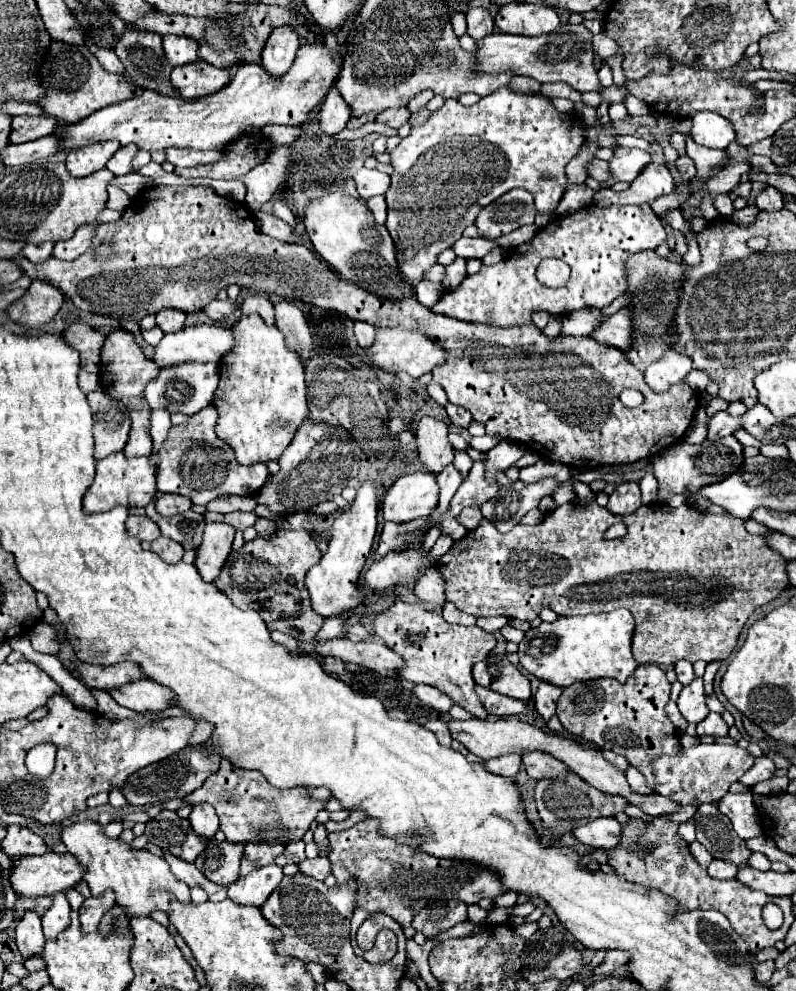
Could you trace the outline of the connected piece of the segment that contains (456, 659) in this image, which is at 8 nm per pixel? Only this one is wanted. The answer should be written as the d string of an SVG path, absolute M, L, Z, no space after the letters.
M397 599L389 611L375 615L371 621L371 629L373 635L377 635L389 649L403 657L403 667L397 671L397 677L401 681L427 683L431 687L437 687L443 693L449 693L455 703L465 707L477 719L487 717L487 711L483 709L475 693L471 669L477 661L485 659L497 645L493 633L485 633L477 625L451 625L441 617L441 613L427 611L419 603L405 603L401 599Z

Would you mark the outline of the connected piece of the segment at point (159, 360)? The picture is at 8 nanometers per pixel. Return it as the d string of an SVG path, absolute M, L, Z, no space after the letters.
M191 325L175 333L163 335L155 347L153 361L159 367L171 367L185 361L215 361L219 363L225 353L233 347L231 329L219 325Z

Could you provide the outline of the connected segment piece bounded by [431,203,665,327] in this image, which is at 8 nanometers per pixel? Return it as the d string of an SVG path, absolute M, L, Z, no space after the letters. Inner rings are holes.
M647 203L637 207L589 205L573 215L557 217L547 227L539 229L529 243L515 247L501 263L481 267L479 273L467 275L457 289L443 293L431 311L459 321L515 327L529 323L533 311L565 315L581 307L603 309L627 289L625 261L635 253L657 249L663 241L663 223ZM545 257L563 259L571 267L571 279L567 285L549 289L535 279L535 269Z

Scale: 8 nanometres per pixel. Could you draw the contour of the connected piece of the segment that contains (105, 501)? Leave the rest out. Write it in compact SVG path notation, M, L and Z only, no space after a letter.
M121 451L113 453L105 459L97 461L97 475L93 485L83 495L83 511L85 513L103 513L113 509L115 505L123 507L147 507L157 493L155 485L155 467L151 457L135 457L127 459Z

